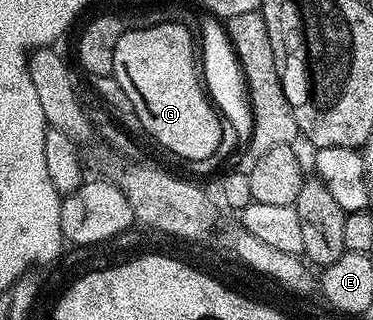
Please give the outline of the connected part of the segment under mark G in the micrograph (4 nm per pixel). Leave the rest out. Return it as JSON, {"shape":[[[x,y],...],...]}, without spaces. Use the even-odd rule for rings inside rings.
{"shape":[[[152,23],[148,28],[128,27],[121,34],[113,50],[113,77],[129,97],[144,133],[148,137],[151,135],[164,153],[172,152],[183,162],[209,158],[221,142],[224,121],[205,91],[201,68],[197,63],[197,40],[179,23]]]}

